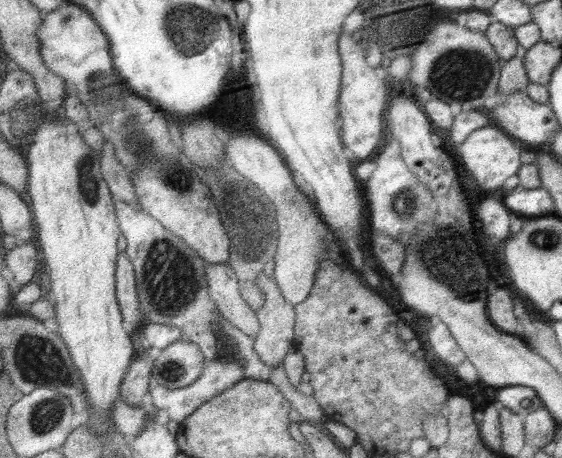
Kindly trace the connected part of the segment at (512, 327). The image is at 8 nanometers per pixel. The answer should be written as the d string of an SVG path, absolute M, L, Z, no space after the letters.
M497 290L495 294L491 294L487 298L485 312L489 316L489 322L499 332L515 336L515 332L519 330L519 324L517 324L517 318L515 318L515 310L511 306L511 296L509 296L507 290Z

